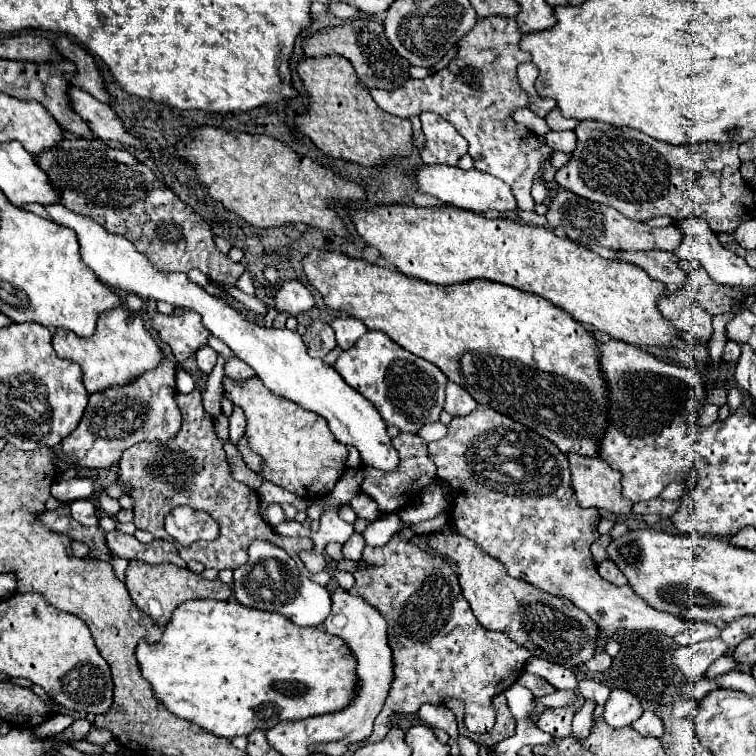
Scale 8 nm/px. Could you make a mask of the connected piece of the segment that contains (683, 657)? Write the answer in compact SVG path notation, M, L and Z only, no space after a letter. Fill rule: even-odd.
M711 638L691 646L679 646L673 652L673 662L677 668L683 670L687 678L699 680L707 672L707 668L725 652L727 652L727 646L723 644L723 640Z

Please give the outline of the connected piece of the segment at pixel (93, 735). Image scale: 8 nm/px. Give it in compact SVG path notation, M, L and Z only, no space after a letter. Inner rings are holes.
M91 728L89 732L87 732L87 736L85 736L85 740L87 742L93 742L93 744L105 744L105 742L109 742L109 740L113 740L113 734L109 734L105 728Z

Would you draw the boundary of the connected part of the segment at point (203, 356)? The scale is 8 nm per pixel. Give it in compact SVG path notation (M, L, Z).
M201 346L201 348L197 350L197 366L199 366L201 372L209 374L209 372L213 370L213 366L215 366L215 360L217 360L217 352L215 352L213 348Z

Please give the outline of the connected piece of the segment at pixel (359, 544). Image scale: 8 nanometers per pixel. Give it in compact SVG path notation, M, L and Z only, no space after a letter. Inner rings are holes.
M353 534L353 538L343 546L343 556L352 561L359 561L361 560L362 551L365 546L366 543L364 538L361 538L361 534ZM351 550L353 550L353 554L351 554Z

